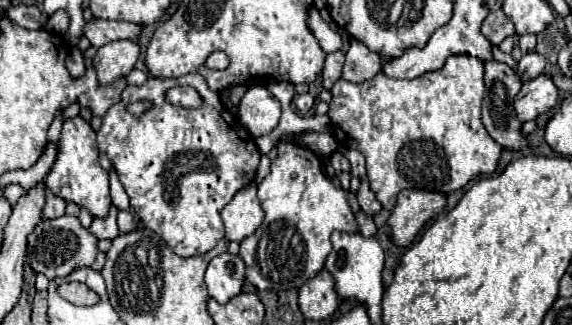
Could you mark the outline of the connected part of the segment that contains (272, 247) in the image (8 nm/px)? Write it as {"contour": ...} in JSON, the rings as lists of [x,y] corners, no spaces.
{"contour":[[[279,144],[279,156],[271,164],[271,172],[263,178],[259,184],[259,200],[261,208],[265,212],[265,218],[261,226],[255,230],[253,236],[245,238],[241,242],[239,256],[247,264],[247,280],[257,290],[295,290],[301,288],[307,280],[311,280],[317,272],[323,270],[325,258],[331,252],[331,232],[333,230],[345,230],[349,234],[359,232],[357,218],[347,202],[347,192],[337,188],[323,172],[321,158],[311,152],[309,148],[303,148],[299,144]]]}

